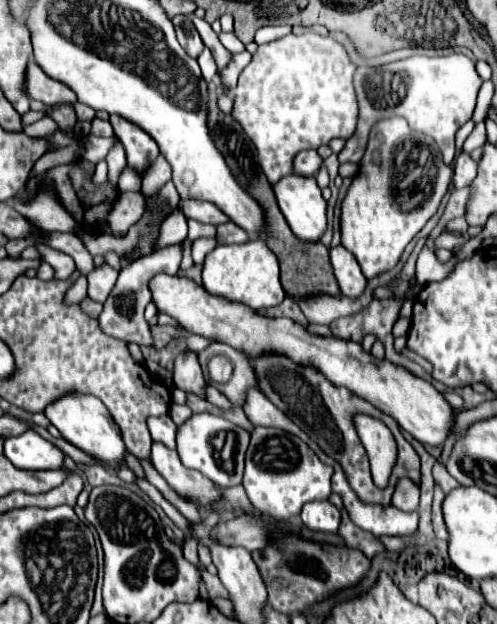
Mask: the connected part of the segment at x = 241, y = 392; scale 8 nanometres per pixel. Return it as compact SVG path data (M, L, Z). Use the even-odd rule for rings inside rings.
M211 343L211 345L207 345L203 351L199 351L195 355L197 355L197 359L199 359L201 367L203 367L203 375L205 375L207 385L221 391L233 405L241 407L245 403L245 399L247 399L249 389L257 389L257 377L255 377L255 371L253 371L253 363L241 351L235 351L233 347L229 347L225 343ZM215 355L223 355L233 363L233 375L231 375L231 379L227 383L215 383L207 375L207 363Z

